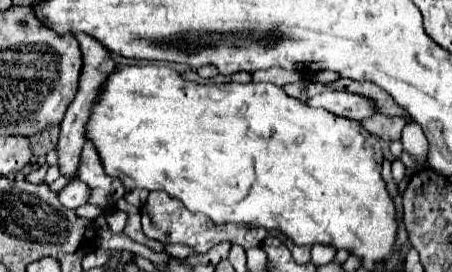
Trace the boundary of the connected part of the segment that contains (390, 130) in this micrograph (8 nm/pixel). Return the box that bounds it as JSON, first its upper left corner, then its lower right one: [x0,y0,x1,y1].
[362,114,406,140]

